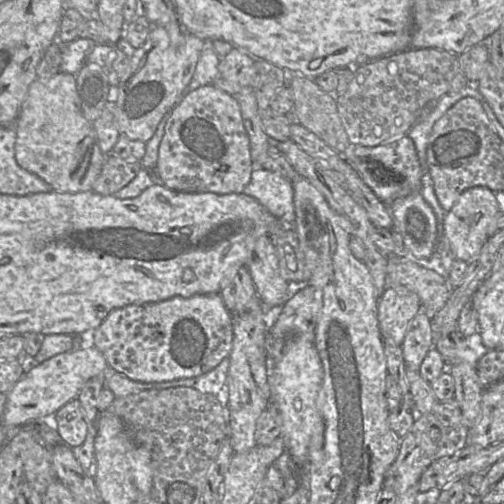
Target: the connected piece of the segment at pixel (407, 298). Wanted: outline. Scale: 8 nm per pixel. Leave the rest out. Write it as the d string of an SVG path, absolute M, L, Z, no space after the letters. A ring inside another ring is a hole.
M405 286L386 288L377 304L383 340L389 344L401 345L410 322L421 311L423 310L418 295Z

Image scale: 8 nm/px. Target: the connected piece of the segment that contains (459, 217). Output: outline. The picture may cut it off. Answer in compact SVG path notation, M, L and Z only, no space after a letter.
M472 187L465 190L445 213L442 233L457 260L471 262L480 253L488 238L495 234L495 219L499 212L495 193L486 187Z

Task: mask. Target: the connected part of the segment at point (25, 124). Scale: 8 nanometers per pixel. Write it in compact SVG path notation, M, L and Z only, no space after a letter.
M59 71L51 78L37 78L31 83L20 113L14 124L16 129L15 159L20 167L43 179L52 191L80 193L93 190L106 155L100 149L94 126L81 113L75 75Z

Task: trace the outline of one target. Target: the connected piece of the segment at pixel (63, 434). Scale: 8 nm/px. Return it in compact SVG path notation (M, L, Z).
M77 399L66 403L55 414L56 431L63 443L71 448L83 444L88 432L82 407Z

